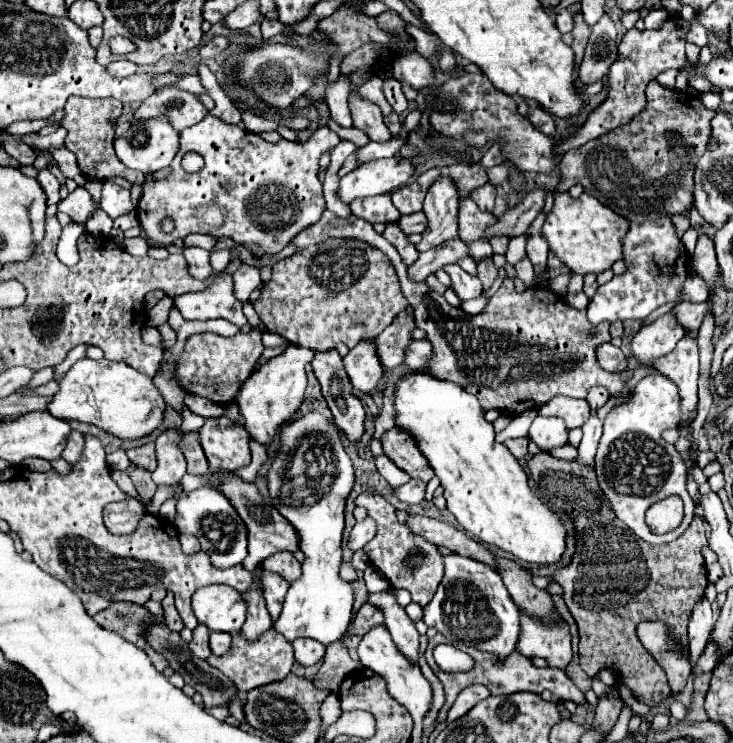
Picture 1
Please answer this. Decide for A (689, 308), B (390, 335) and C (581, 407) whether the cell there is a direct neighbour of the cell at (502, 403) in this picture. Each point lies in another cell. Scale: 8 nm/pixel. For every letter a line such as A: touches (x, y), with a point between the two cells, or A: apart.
A: apart
B: touches (414, 315)
C: touches (561, 394)

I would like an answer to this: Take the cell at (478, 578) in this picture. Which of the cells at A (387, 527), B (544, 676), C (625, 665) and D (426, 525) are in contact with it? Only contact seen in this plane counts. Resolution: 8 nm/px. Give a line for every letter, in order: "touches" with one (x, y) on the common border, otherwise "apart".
A: touches (439, 583)
B: touches (488, 652)
C: apart
D: touches (475, 558)

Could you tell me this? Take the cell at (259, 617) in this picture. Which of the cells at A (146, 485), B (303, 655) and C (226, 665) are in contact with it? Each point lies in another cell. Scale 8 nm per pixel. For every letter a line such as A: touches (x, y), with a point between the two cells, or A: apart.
A: apart
B: apart
C: touches (252, 641)

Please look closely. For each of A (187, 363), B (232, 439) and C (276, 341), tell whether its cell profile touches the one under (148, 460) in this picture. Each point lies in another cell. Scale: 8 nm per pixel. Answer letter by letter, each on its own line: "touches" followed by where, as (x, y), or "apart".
A: apart
B: apart
C: apart

